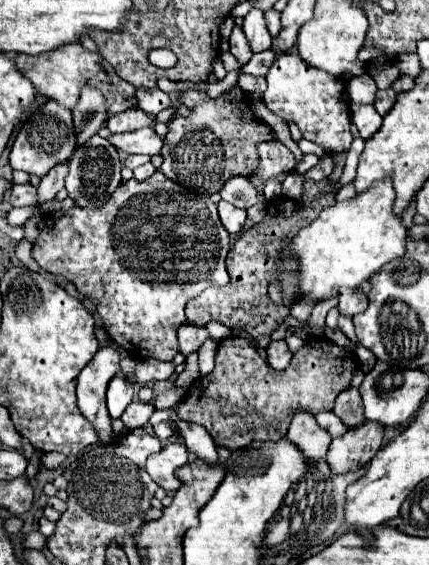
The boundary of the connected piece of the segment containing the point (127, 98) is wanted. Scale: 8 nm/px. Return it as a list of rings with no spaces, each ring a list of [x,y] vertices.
[[[74,43],[70,47],[60,47],[60,51],[50,51],[40,55],[16,55],[16,65],[32,81],[38,93],[46,95],[48,99],[56,101],[60,107],[66,107],[70,111],[76,107],[80,99],[80,91],[84,87],[96,87],[104,95],[108,117],[138,105],[136,87],[120,79],[112,69],[112,65],[108,65],[108,61],[100,53],[92,53],[84,49],[80,43]]]

